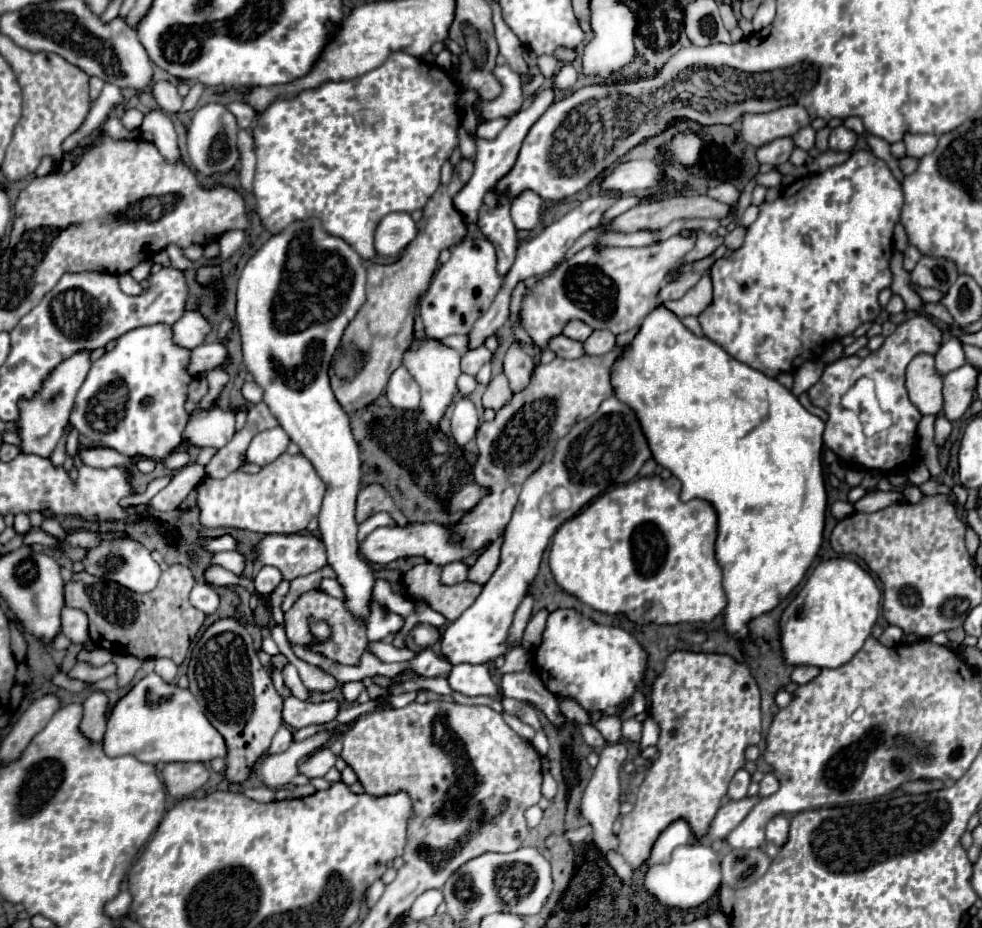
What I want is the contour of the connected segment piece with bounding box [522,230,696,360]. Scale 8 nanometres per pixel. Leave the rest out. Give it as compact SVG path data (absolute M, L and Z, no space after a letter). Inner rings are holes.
M690 230L688 236L672 236L664 242L646 246L646 248L614 248L614 246L586 246L580 252L576 252L570 260L562 262L556 270L552 270L546 278L540 280L538 286L532 290L526 290L522 300L522 326L532 336L532 340L544 348L550 336L556 336L562 332L564 324L578 318L586 322L592 328L606 328L616 336L616 344L619 351L616 359L622 358L624 348L632 342L634 336L642 326L642 318L645 318L656 306L659 306L658 290L664 278L674 272L684 256L694 248L696 244L696 230Z

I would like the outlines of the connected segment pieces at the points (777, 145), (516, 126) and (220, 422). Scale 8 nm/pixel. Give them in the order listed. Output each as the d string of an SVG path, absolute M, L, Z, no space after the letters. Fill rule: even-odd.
M778 138L770 144L764 144L758 148L756 152L756 160L760 164L772 164L772 166L780 166L784 164L790 154L794 150L794 144L792 144L792 138Z
M542 90L536 100L528 106L528 108L522 108L508 124L506 128L500 132L500 136L496 140L482 140L478 138L476 140L476 146L478 146L478 156L476 156L476 162L474 162L474 174L472 178L468 180L468 184L454 196L454 208L460 212L462 220L466 224L472 224L472 222L478 222L478 214L480 214L480 208L484 204L484 196L488 194L488 190L514 166L516 162L516 156L518 156L518 150L520 150L520 144L524 140L524 136L528 134L530 126L546 112L546 108L554 102L554 90Z
M220 408L194 410L190 422L182 434L182 446L226 446L236 434L236 416L232 412L222 412Z

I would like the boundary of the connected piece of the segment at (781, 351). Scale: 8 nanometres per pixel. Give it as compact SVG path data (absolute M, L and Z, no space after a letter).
M870 150L852 152L850 158L840 166L832 166L826 172L820 172L816 176L798 178L788 188L784 188L782 196L776 202L770 202L770 204L764 202L762 204L760 216L748 228L744 244L738 250L732 250L730 256L724 256L724 258L720 258L712 264L710 278L712 278L712 286L714 286L714 298L708 304L708 308L698 316L704 336L708 336L716 344L720 344L736 360L752 366L754 370L764 372L770 378L776 378L780 372L790 372L792 374L804 362L816 360L822 354L822 350L828 346L828 342L836 342L836 340L842 340L844 336L850 336L860 324L872 322L880 314L878 294L880 294L880 290L884 290L892 284L892 272L890 272L888 262L890 262L890 256L892 256L892 234L894 234L894 226L900 222L902 204L904 204L904 196L902 196L900 182L892 176L886 162L876 158Z

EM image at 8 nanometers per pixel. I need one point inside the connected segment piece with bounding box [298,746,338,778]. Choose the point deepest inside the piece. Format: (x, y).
(317, 764)

